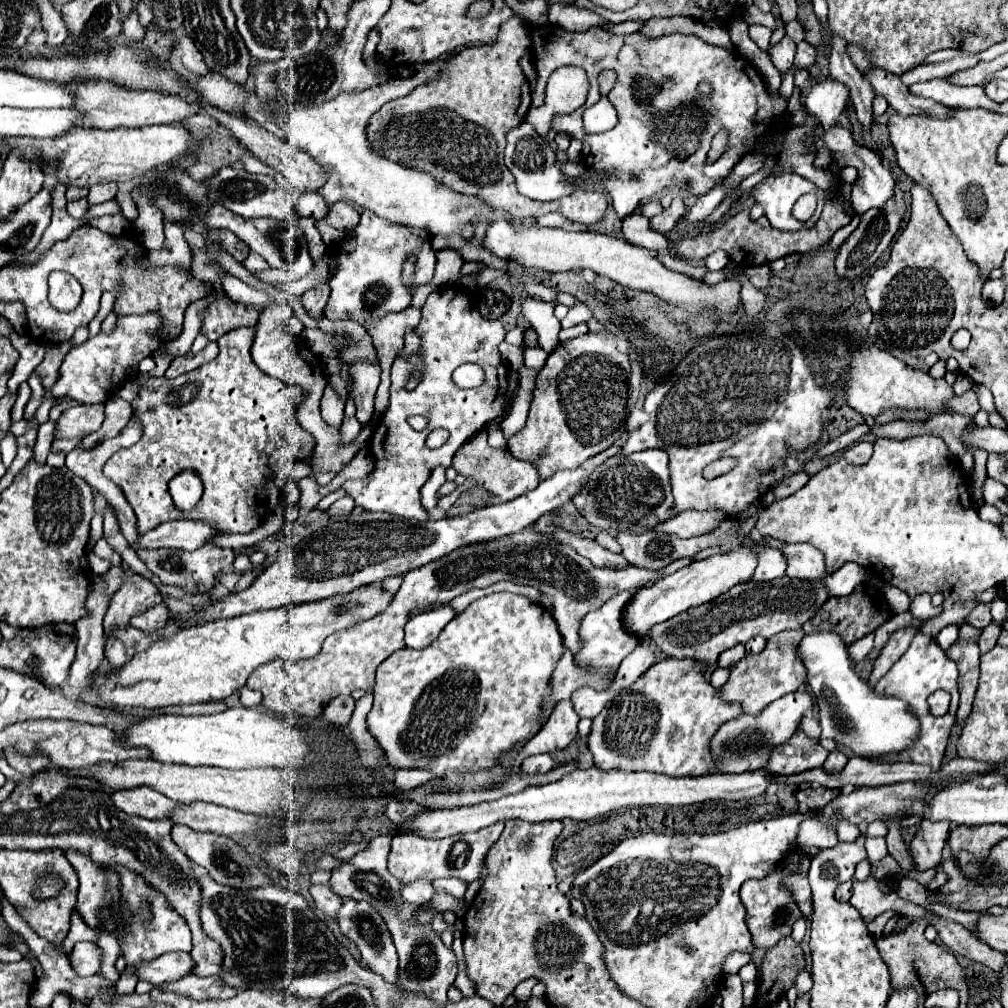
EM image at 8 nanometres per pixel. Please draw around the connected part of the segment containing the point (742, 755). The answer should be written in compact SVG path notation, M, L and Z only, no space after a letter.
M800 688L772 702L758 716L742 714L740 718L734 718L732 722L724 722L724 726L720 726L720 730L712 736L712 742L710 742L714 772L740 774L748 770L766 768L768 758L770 758L770 748L782 746L784 742L788 742L788 738L792 738L792 734L798 730L804 712L810 710L812 706L814 706L814 700L810 692L806 692L806 688Z

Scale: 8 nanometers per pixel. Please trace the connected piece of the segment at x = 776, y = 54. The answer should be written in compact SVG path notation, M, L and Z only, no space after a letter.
M784 36L776 46L772 46L768 50L774 66L784 74L792 68L792 60L794 60L794 52L796 52L796 44L788 36Z

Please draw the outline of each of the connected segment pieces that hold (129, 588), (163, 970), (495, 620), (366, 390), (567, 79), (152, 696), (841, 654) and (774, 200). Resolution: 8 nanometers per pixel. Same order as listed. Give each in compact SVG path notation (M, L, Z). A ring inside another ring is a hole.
M130 568L126 570L124 584L112 596L108 612L104 616L104 630L112 636L120 626L130 626L130 618L136 614L146 612L148 608L162 602L160 592L154 588L152 582L134 574Z
M168 952L160 958L154 958L154 962L140 962L134 966L134 974L138 976L138 980L146 980L154 986L188 976L190 970L192 958L188 952Z
M498 592L498 594L484 596L476 602L472 602L462 614L452 618L448 622L446 630L440 634L440 638L434 644L430 644L428 648L424 648L424 650L402 648L396 654L392 654L388 658L388 662L384 662L384 666L378 666L376 686L374 686L374 706L372 706L368 720L366 720L368 730L378 740L378 744L384 748L388 762L394 768L420 766L420 768L430 768L434 776L442 776L448 770L458 770L458 772L488 770L500 762L498 756L502 752L512 748L516 742L522 742L524 738L532 738L536 734L536 730L538 730L536 724L540 718L540 700L544 694L548 694L548 680L550 680L550 674L552 674L558 658L562 656L562 652L564 652L564 644L562 644L560 632L558 632L558 626L548 610L530 602L528 598L514 596L512 592Z
M356 360L350 364L350 398L356 404L356 418L360 424L372 420L374 414L374 394L380 384L380 364Z
M558 68L548 79L545 103L540 107L530 107L526 118L534 124L536 132L544 136L555 115L569 114L584 104L588 90L588 78L582 68Z
M380 584L374 586L360 586L360 590L352 590L348 594L338 594L332 598L324 598L320 602L304 602L300 606L282 606L272 610L258 610L252 614L242 614L240 618L226 618L216 622L206 622L200 626L188 626L178 630L172 638L164 638L154 642L146 652L140 652L120 670L112 670L106 676L96 678L96 690L100 692L100 698L108 704L114 704L118 708L162 708L162 706L176 706L176 704L196 704L196 702L216 702L226 700L232 692L246 686L246 680L250 678L252 670L256 670L262 664L268 664L276 658L280 660L308 660L320 652L320 646L324 644L324 638L334 634L336 630L352 628L360 622L366 622L368 618L374 618L376 614L382 614L394 594L386 592Z
M816 632L810 636L804 636L800 646L798 646L798 656L802 664L808 670L808 684L810 690L816 698L818 704L818 714L820 714L820 726L822 726L822 738L832 738L836 742L844 742L846 746L852 748L854 756L870 758L884 754L884 752L900 752L912 744L912 740L918 734L918 720L908 712L908 704L896 698L886 698L886 696L876 696L870 686L860 680L858 674L852 670L852 660L848 654L848 644L838 634L832 632Z
M780 174L778 178L768 176L764 184L758 184L754 188L754 198L764 206L764 212L774 228L800 230L800 228L812 228L816 224L816 220L820 218L826 194L818 190L818 186L814 186L812 182L808 182L806 178L798 174ZM808 192L818 196L818 206L810 220L800 222L792 216L792 206L802 194L808 194Z

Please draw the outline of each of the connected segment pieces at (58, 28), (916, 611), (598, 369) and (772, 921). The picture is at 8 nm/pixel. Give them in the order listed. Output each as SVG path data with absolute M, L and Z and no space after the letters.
M42 2L38 8L42 12L42 28L48 32L48 46L60 46L68 38L68 28L64 26L60 12L54 10L50 2Z
M920 594L920 596L916 596L916 600L910 604L910 614L912 614L914 618L922 618L922 620L940 614L940 610L942 610L942 608L934 608L934 606L930 604L930 594Z
M588 332L564 340L536 378L526 426L508 440L508 452L518 460L532 462L540 480L560 470L574 470L626 434L630 392L630 362L626 354L618 352L612 334Z
M796 848L792 850L792 858L788 858L788 862L780 862L780 866L776 866L776 870L772 874L768 874L768 878L760 878L760 880L748 880L744 882L742 890L740 890L740 898L742 898L742 904L746 906L746 912L748 912L748 928L752 932L752 940L758 948L772 948L776 946L782 938L790 936L792 934L792 926L796 924L796 920L802 918L802 912L794 900L794 896L790 894L790 890L786 888L786 878L790 874L800 874L800 876L806 876L808 874L808 866L810 866L810 860L808 856Z

